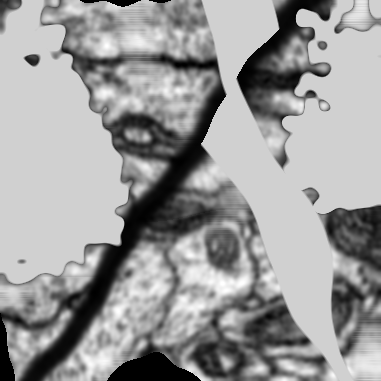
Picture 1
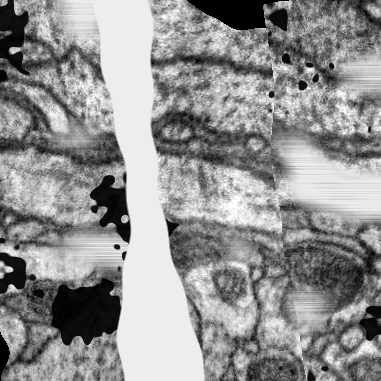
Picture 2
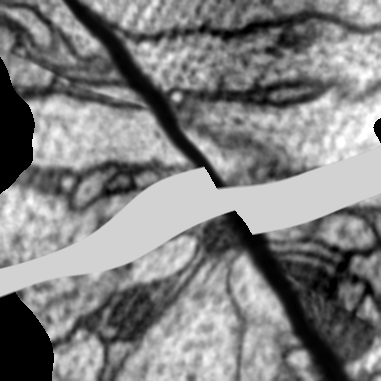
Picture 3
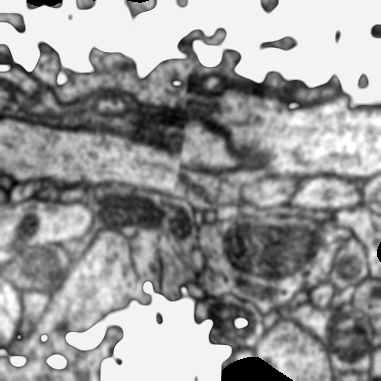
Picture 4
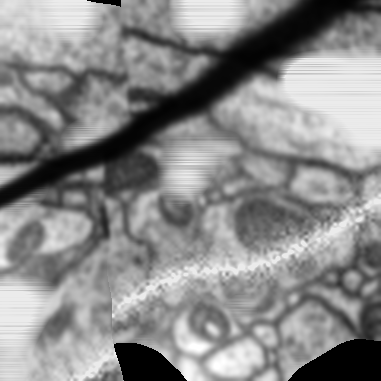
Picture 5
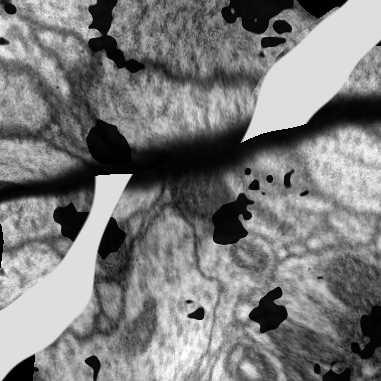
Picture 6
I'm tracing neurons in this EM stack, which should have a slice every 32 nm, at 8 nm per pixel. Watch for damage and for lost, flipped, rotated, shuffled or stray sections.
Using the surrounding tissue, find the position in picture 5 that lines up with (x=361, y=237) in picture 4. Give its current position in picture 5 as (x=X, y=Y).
(x=380, y=221)

